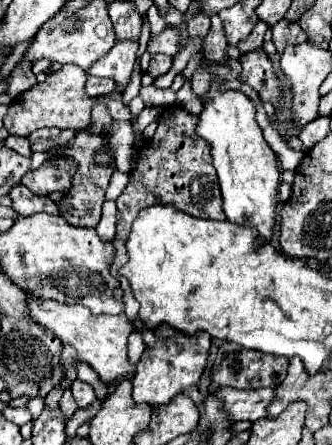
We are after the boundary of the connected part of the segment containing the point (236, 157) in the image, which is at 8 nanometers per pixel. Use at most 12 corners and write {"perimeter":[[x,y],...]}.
{"perimeter":[[207,61],[197,135],[211,145],[227,221],[269,241],[277,157],[255,103]]}

